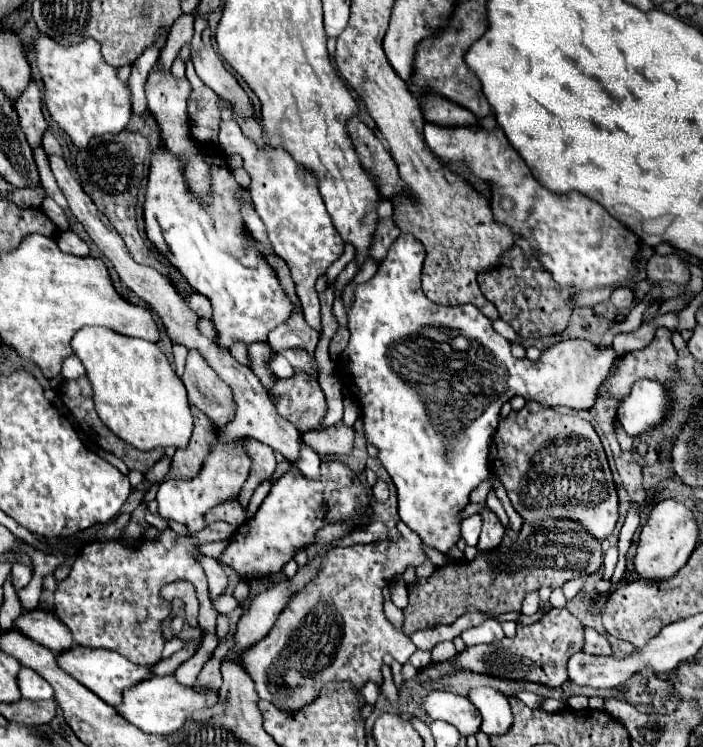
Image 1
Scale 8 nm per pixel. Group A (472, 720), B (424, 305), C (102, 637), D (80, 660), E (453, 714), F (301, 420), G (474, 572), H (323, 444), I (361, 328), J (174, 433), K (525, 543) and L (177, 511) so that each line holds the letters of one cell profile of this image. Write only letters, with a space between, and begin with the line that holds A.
A E
B I
C
D
F
G K
H
J
L

